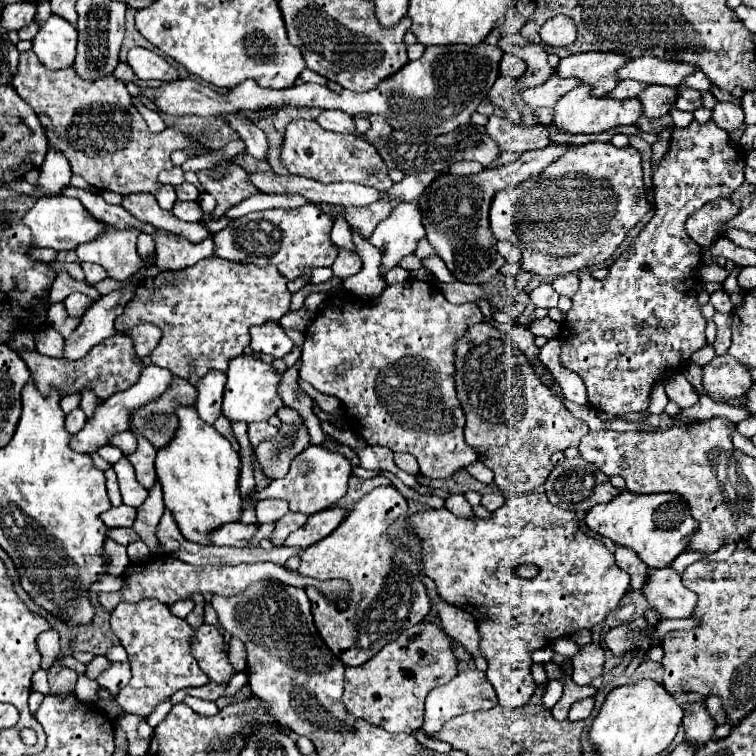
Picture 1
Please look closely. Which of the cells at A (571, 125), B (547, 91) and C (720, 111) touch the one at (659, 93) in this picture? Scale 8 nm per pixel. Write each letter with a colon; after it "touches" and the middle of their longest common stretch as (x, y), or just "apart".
A: touches (641, 104)
B: apart
C: apart

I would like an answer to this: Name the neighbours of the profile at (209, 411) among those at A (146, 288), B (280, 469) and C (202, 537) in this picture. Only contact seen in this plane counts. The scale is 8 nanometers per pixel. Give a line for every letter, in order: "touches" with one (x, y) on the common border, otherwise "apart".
A: touches (209, 373)
B: apart
C: touches (201, 417)

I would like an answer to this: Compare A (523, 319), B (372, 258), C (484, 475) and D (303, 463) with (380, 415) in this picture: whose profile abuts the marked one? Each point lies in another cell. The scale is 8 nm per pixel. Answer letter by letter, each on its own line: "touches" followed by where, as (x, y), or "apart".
A: apart
B: touches (358, 297)
C: touches (471, 463)
D: apart

